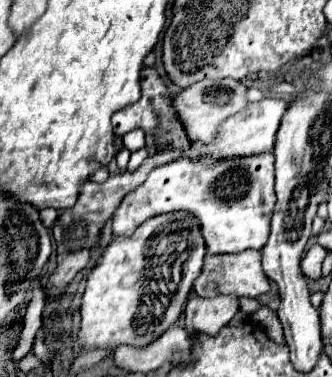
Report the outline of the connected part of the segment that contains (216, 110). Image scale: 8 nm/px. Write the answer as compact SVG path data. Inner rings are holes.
M205 78L205 80L191 84L189 88L183 88L179 94L173 96L175 114L191 142L195 142L195 140L207 142L207 140L211 140L211 136L215 136L217 126L223 120L227 120L227 116L233 116L247 106L245 94L247 94L247 88L239 80L231 80L231 78L207 80Z

